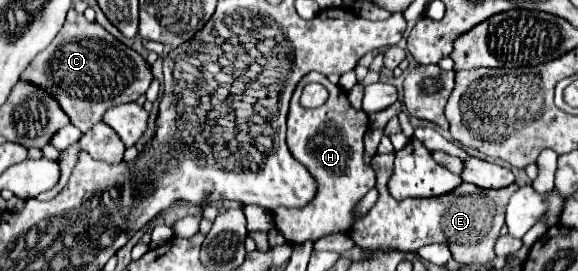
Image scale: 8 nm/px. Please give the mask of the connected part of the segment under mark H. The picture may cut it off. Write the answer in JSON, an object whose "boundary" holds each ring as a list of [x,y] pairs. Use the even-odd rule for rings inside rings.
{"boundary":[[[309,73],[299,85],[307,83],[321,83],[325,89],[329,89],[329,99],[323,107],[305,109],[299,103],[301,89],[293,93],[287,115],[287,145],[291,155],[303,163],[317,181],[317,193],[305,207],[273,209],[275,227],[289,243],[297,245],[305,241],[317,241],[331,233],[349,233],[353,227],[353,207],[367,195],[369,189],[375,187],[375,171],[363,163],[363,135],[369,129],[367,113],[353,109],[347,93],[339,85],[329,83],[325,75]]]}

